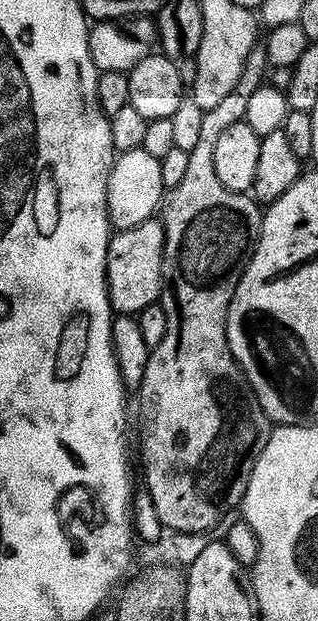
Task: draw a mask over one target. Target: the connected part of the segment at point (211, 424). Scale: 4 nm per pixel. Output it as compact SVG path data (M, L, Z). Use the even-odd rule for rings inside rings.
M258 44L253 46L247 56L247 60L243 64L243 72L239 76L239 84L235 84L235 88L231 88L231 92L227 92L227 97L220 104L215 104L215 108L204 111L199 140L196 141L195 148L191 148L189 151L187 172L183 175L183 180L180 184L175 184L175 188L167 191L159 207L159 217L165 232L163 260L167 264L167 270L171 278L174 278L174 285L171 288L167 286L162 289L159 301L163 309L167 312L167 332L163 335L163 344L159 344L150 353L147 360L147 368L143 372L143 380L139 387L139 393L141 393L141 470L145 473L144 489L149 493L151 500L155 504L155 512L159 516L161 525L173 528L181 533L204 534L212 531L212 526L219 525L221 517L224 514L229 514L232 510L236 511L240 507L243 496L247 492L247 484L251 480L251 472L255 468L255 464L259 460L263 448L267 444L271 429L271 419L265 415L261 405L257 402L257 397L253 395L253 390L250 388L248 380L241 373L241 367L237 365L237 362L233 358L229 341L225 335L225 321L227 320L227 312L233 299L233 293L237 287L237 279L241 277L247 268L247 264L251 260L251 256L255 252L257 241L259 240L261 227L255 221L259 210L256 210L258 207L248 193L240 194L231 188L227 188L219 180L219 175L215 173L215 143L218 142L219 135L226 128L231 128L231 124L244 119L247 112L247 100L254 94L255 88L259 88L266 81L265 70L268 71L269 69L270 64L267 60L267 52L264 45Z

